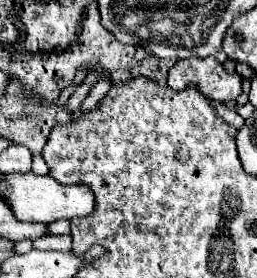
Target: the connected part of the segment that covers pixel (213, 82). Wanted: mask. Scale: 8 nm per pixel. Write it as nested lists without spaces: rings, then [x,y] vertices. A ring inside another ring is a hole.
[[[191,57],[177,61],[167,75],[167,85],[175,91],[187,87],[187,83],[197,83],[199,89],[213,101],[213,105],[223,105],[235,101],[241,95],[241,75],[231,75],[213,57]]]

